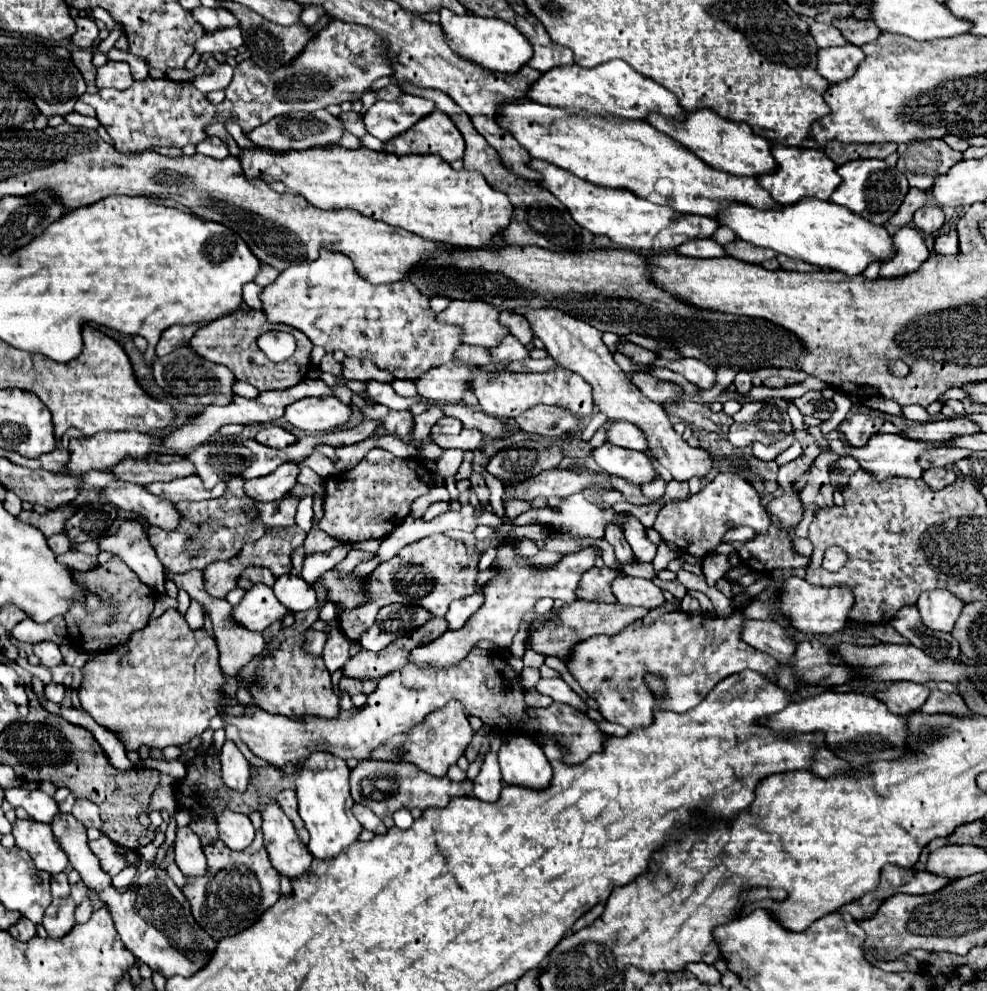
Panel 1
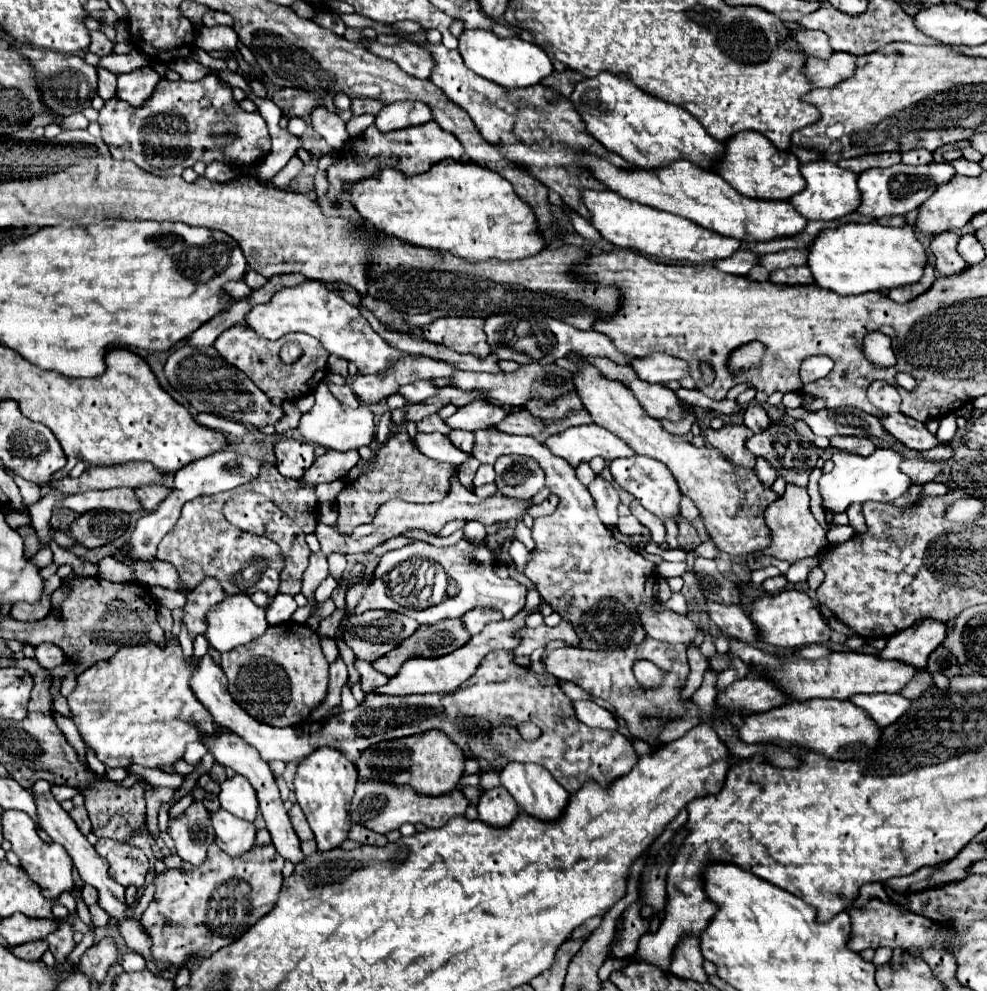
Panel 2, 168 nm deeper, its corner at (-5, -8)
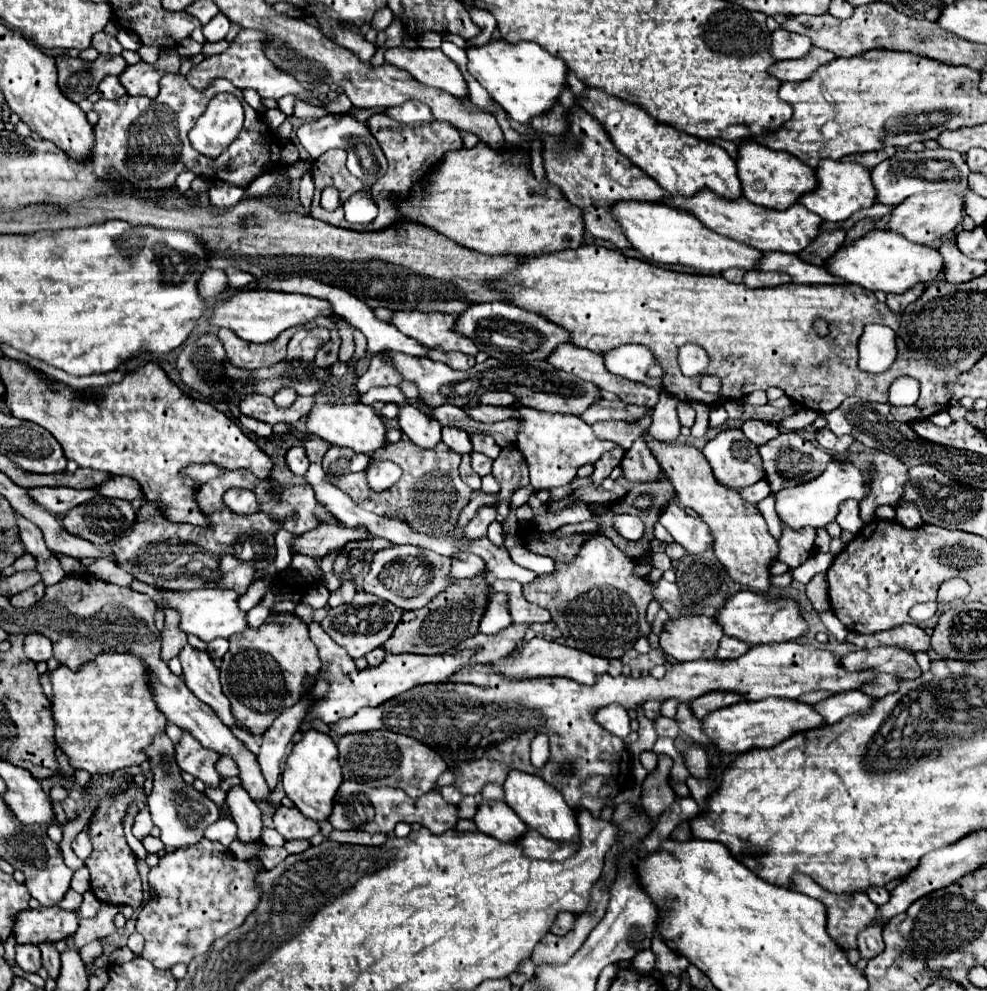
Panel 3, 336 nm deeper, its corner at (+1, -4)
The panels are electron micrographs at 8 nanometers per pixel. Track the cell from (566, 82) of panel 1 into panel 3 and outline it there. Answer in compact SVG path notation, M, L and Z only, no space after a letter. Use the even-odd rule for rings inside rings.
M589 89L583 99L577 99L577 103L599 119L599 123L607 129L611 141L615 147L629 157L637 167L641 167L649 177L653 177L665 191L669 191L673 197L691 197L697 195L703 189L713 191L715 195L723 199L739 199L743 195L741 181L737 177L737 165L727 155L725 149L719 145L707 143L703 139L691 137L687 133L677 131L675 127L669 127L665 123L659 123L651 119L649 113L645 113L641 107L623 103L617 97L605 95L601 89Z

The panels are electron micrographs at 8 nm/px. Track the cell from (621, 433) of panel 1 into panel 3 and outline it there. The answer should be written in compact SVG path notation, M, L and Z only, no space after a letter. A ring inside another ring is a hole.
M519 405L515 419L519 423L515 447L525 457L529 465L531 485L535 485L537 489L555 489L567 485L577 475L577 467L593 465L605 451L615 447L615 443L597 439L593 429L575 415L545 413Z

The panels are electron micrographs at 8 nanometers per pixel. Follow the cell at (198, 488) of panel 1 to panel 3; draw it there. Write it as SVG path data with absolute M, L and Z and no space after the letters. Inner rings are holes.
M111 475L103 483L99 483L99 487L95 487L95 489L99 491L99 495L109 497L109 499L125 499L125 501L143 499L139 483L135 483L131 477Z

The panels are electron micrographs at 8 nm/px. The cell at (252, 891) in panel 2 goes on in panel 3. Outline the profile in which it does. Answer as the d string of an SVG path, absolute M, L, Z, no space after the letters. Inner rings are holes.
M203 839L195 847L181 847L161 857L159 865L149 871L149 885L159 893L159 899L151 899L137 917L137 933L145 939L141 957L151 961L157 969L171 969L177 963L189 963L193 957L203 955L215 939L227 935L235 927L241 927L261 899L259 885L255 885L255 875L261 871L259 867L259 859L239 861L229 853L229 849L209 839Z

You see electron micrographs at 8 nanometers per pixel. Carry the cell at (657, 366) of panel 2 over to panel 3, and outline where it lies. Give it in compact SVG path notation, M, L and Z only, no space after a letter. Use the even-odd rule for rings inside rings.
M621 345L603 353L603 359L607 371L637 383L647 383L647 369L655 363L653 353L643 345Z

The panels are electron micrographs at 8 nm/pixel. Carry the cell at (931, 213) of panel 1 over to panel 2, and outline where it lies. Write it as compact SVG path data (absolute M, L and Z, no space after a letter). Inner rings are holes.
M943 231L943 235L933 235L931 239L929 249L935 255L935 267L941 275L955 275L969 267L955 249L957 241L959 237L953 231Z

